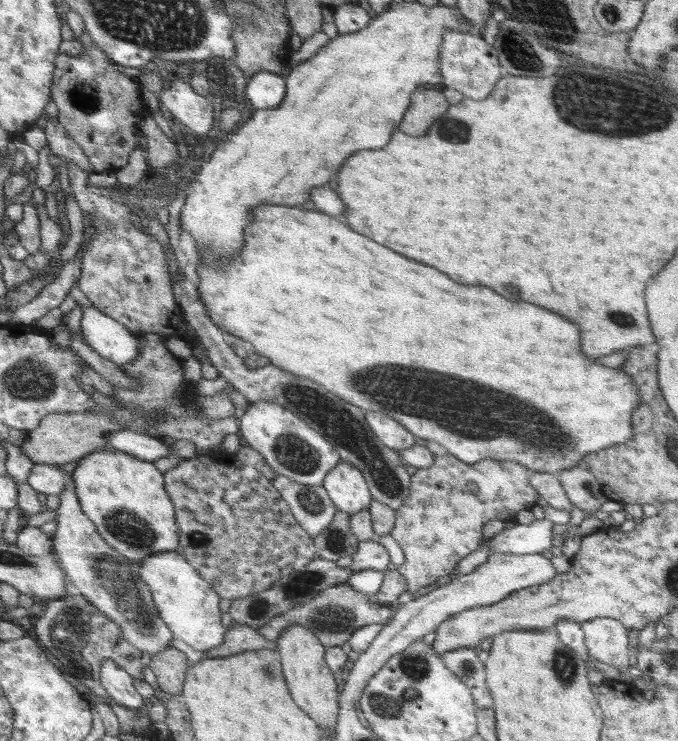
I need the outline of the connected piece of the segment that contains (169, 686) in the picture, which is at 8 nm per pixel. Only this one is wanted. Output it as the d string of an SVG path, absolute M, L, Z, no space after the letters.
M173 646L154 654L149 664L155 674L157 687L166 695L177 697L183 692L185 674L190 666L188 657Z

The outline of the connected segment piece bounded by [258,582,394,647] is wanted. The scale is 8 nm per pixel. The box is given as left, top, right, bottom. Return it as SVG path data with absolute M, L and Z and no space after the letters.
M346 583L324 585L316 596L304 604L296 605L296 608L288 610L270 619L268 624L262 625L258 631L269 641L276 641L278 636L288 626L302 626L312 631L324 646L341 646L350 638L350 635L358 628L366 625L384 625L394 613L393 605L380 604L375 595L367 595Z

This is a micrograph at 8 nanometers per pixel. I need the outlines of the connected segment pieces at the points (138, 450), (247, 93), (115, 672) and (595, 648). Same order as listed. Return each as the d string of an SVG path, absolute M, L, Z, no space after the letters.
M128 429L108 434L106 442L111 443L115 450L148 462L170 454L170 446L166 445L164 440L156 439L156 437L151 437L148 434L131 432Z
M259 71L241 92L256 109L276 108L285 95L285 77L270 71Z
M106 659L100 665L100 682L112 701L120 706L136 710L143 706L144 698L132 685L132 676L116 665L116 661Z
M594 618L592 621L581 623L585 634L585 645L591 662L595 666L610 665L616 667L620 676L618 680L632 684L632 677L628 674L628 630L620 620L614 618Z

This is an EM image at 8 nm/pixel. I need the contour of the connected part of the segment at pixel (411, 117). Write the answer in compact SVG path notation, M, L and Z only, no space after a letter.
M422 86L411 95L411 104L398 130L412 136L424 136L434 120L443 116L450 106L440 87Z

